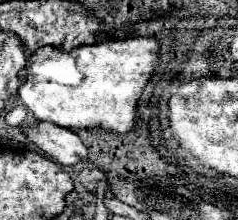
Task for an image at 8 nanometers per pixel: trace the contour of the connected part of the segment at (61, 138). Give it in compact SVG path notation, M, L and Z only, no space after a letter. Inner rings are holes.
M33 122L21 126L21 132L27 136L29 142L33 142L53 162L59 162L61 166L73 166L89 158L89 152L83 146L81 138L69 128L61 128L53 122Z

